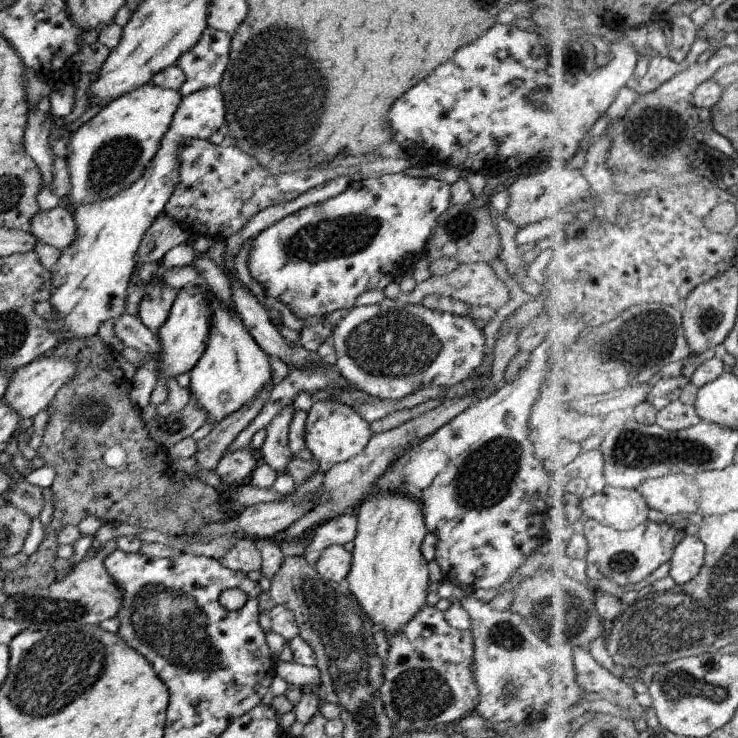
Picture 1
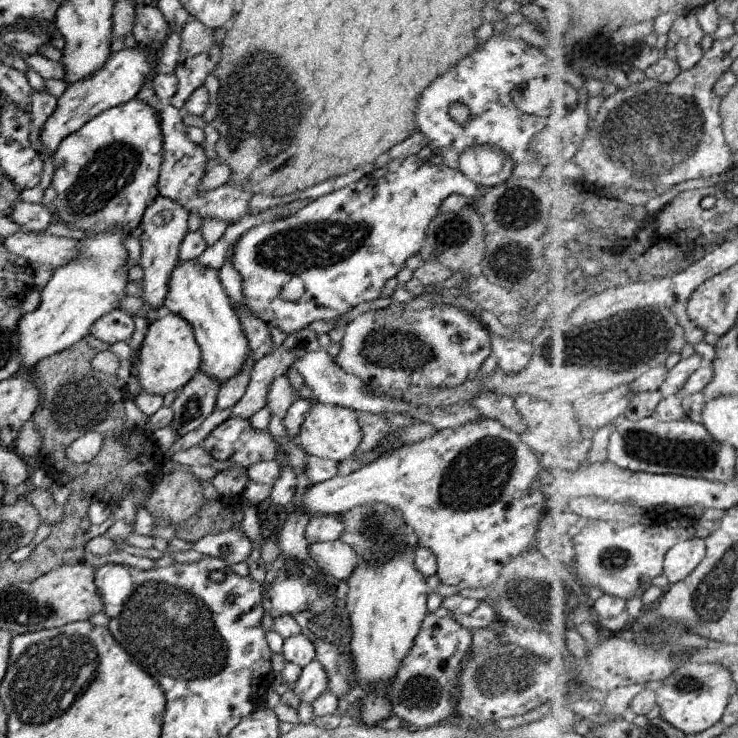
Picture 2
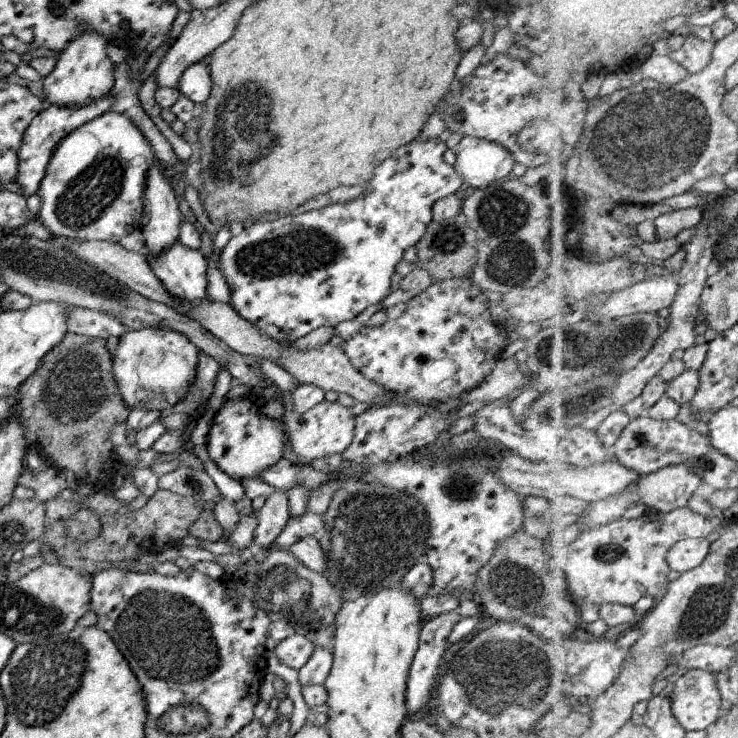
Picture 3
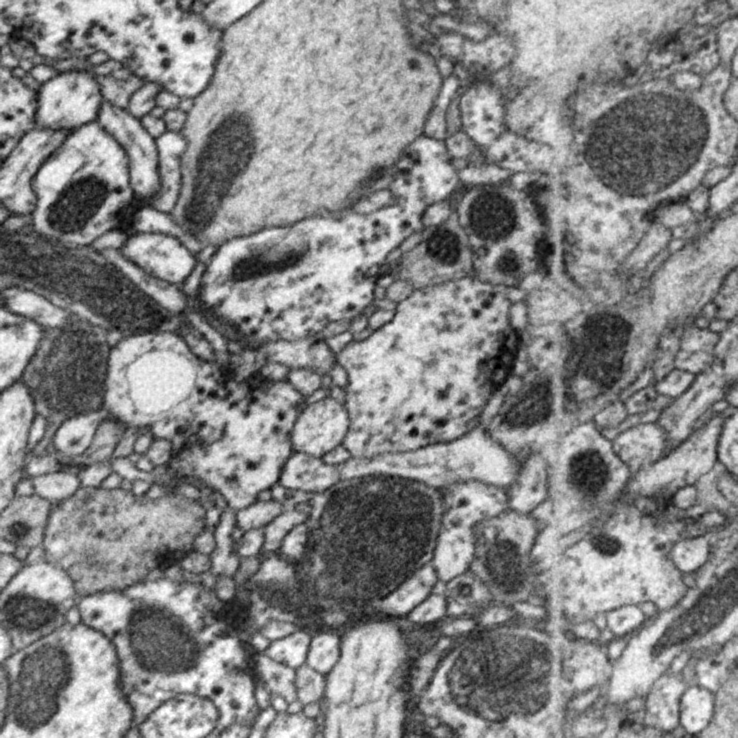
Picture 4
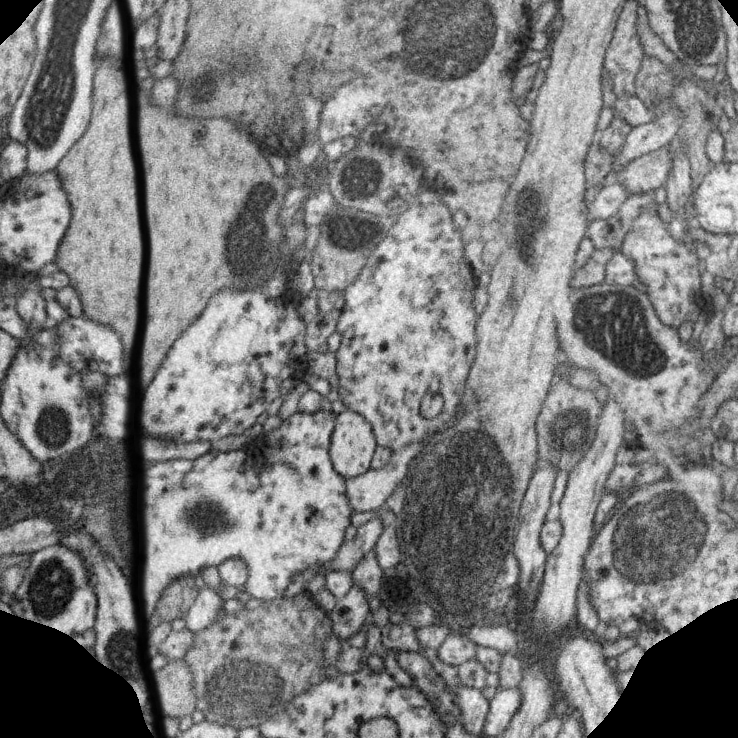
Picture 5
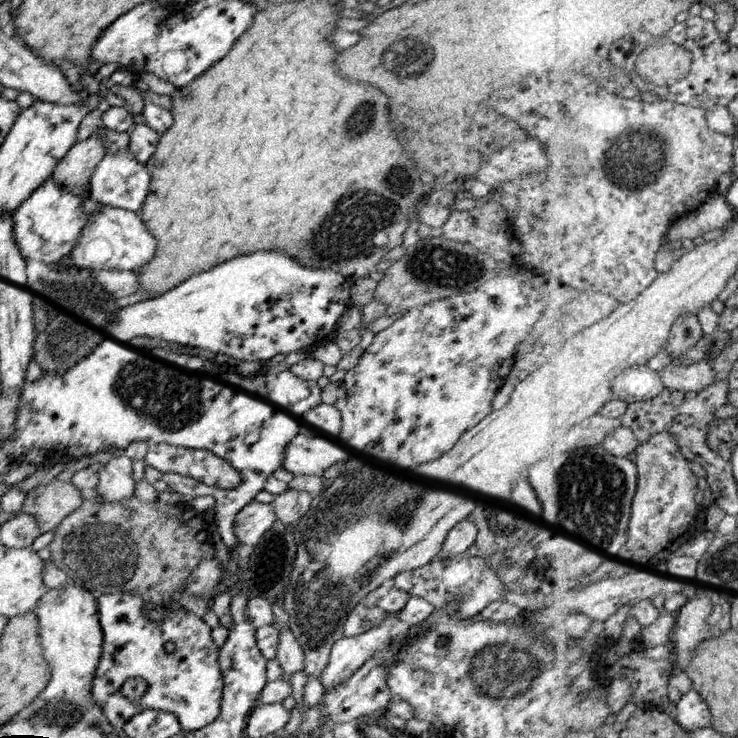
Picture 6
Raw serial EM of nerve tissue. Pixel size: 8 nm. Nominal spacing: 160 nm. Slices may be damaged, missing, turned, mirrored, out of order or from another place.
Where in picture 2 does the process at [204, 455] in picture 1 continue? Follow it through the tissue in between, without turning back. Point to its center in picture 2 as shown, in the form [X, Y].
[297, 345]

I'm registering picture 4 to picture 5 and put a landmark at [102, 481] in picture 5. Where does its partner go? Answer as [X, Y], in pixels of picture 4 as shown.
[66, 286]

